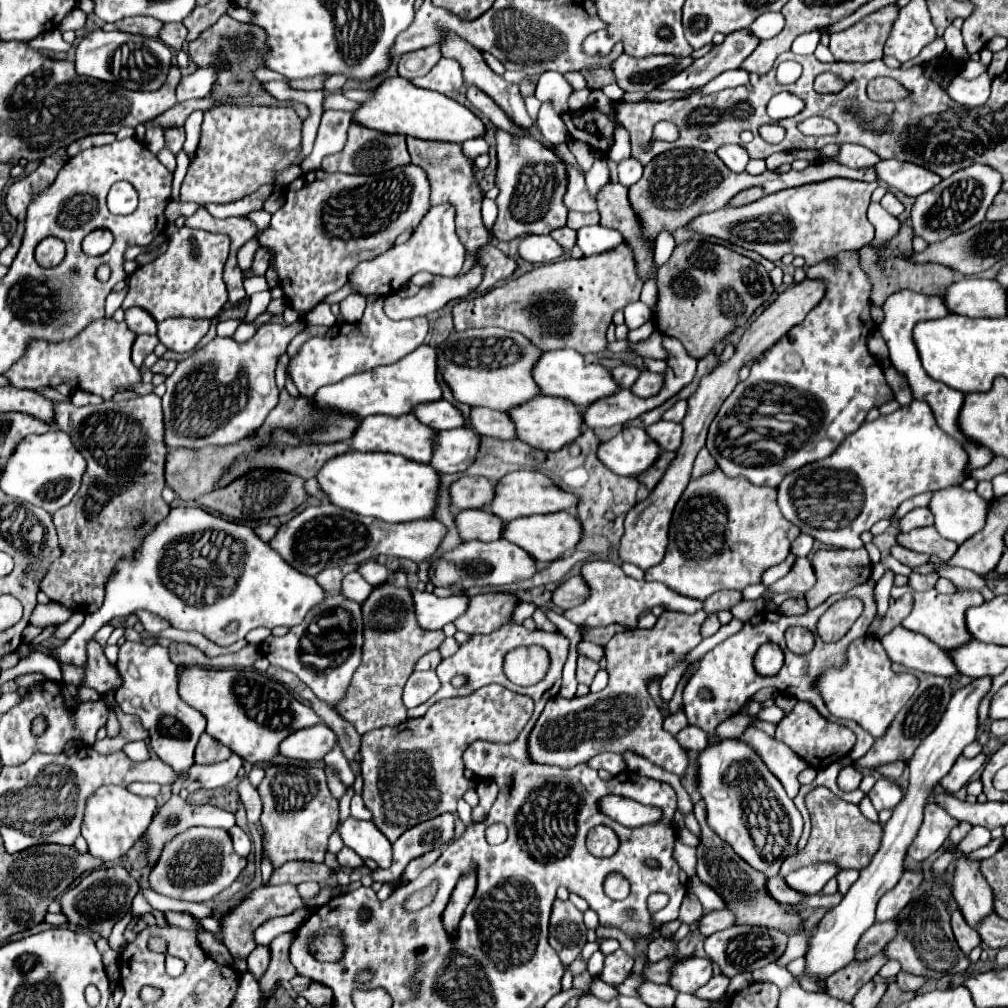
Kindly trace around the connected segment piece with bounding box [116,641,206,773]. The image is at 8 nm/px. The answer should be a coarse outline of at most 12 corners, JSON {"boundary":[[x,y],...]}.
{"boundary":[[124,641],[116,703],[184,773],[206,719],[178,695],[168,647]]}

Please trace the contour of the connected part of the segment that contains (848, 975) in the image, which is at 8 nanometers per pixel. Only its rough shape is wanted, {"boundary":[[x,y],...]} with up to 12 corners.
{"boundary":[[884,951],[854,959],[826,981],[826,993],[850,1001],[886,963]]}

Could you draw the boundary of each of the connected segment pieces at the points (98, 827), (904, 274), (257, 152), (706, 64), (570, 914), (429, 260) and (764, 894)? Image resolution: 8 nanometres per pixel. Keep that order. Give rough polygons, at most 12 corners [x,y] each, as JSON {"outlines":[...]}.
{"outlines":[[[100,787],[82,837],[104,863],[144,833],[156,799]],[[908,225],[877,254],[860,249],[872,304],[910,289],[944,295],[954,269],[912,261]],[[214,107],[180,199],[232,203],[300,163],[292,107]],[[746,29],[726,35],[660,87],[706,85],[740,63],[760,39]],[[554,901],[550,945],[568,967],[586,945],[582,913]],[[432,207],[404,245],[360,263],[362,295],[396,293],[418,271],[460,273],[456,209]],[[704,823],[700,881],[724,899],[736,925],[800,933],[804,915],[766,889],[752,869]]]}

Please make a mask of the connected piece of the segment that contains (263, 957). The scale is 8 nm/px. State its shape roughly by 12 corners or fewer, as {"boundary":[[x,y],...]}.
{"boundary":[[256,945],[248,971],[260,979],[270,963],[270,947]]}

